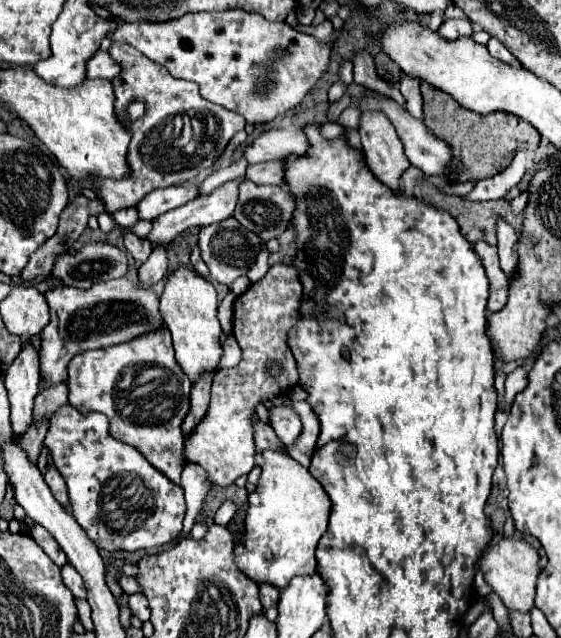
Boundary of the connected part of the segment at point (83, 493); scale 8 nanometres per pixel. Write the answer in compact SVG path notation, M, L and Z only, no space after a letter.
M70 402L60 406L52 418L44 444L50 448L54 466L60 470L70 492L70 508L76 522L88 534L88 538L108 552L140 548L152 548L172 542L182 532L182 520L186 512L184 490L170 482L160 470L156 470L134 446L118 442L108 432L108 418L100 412L78 412Z

